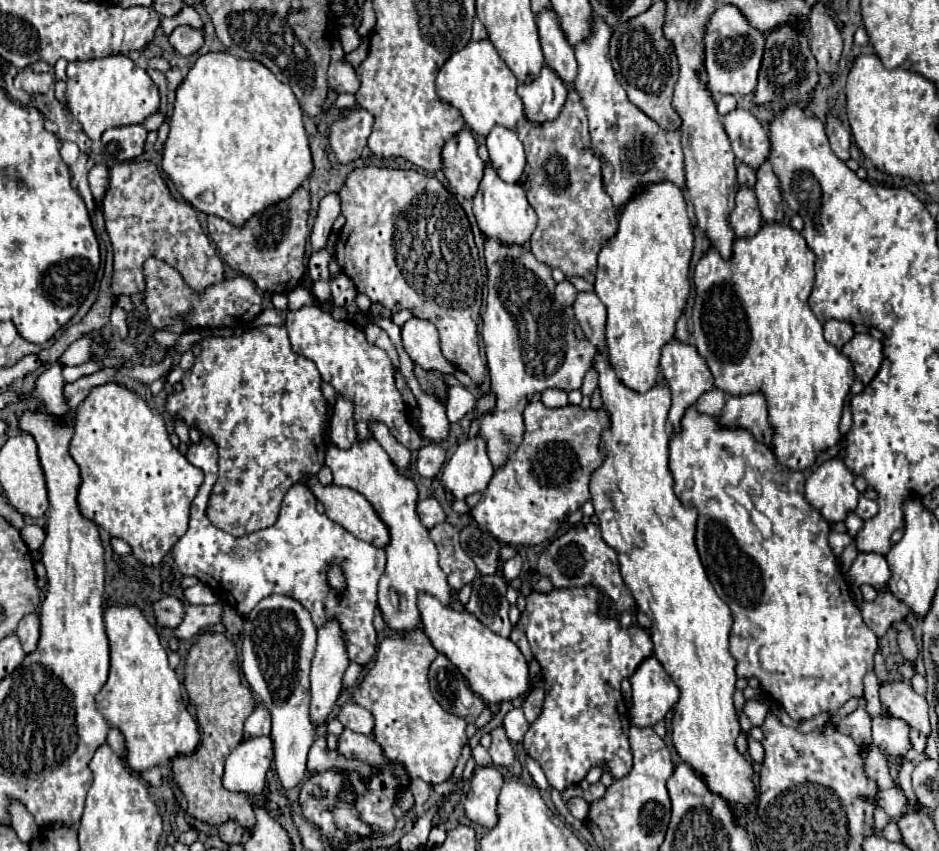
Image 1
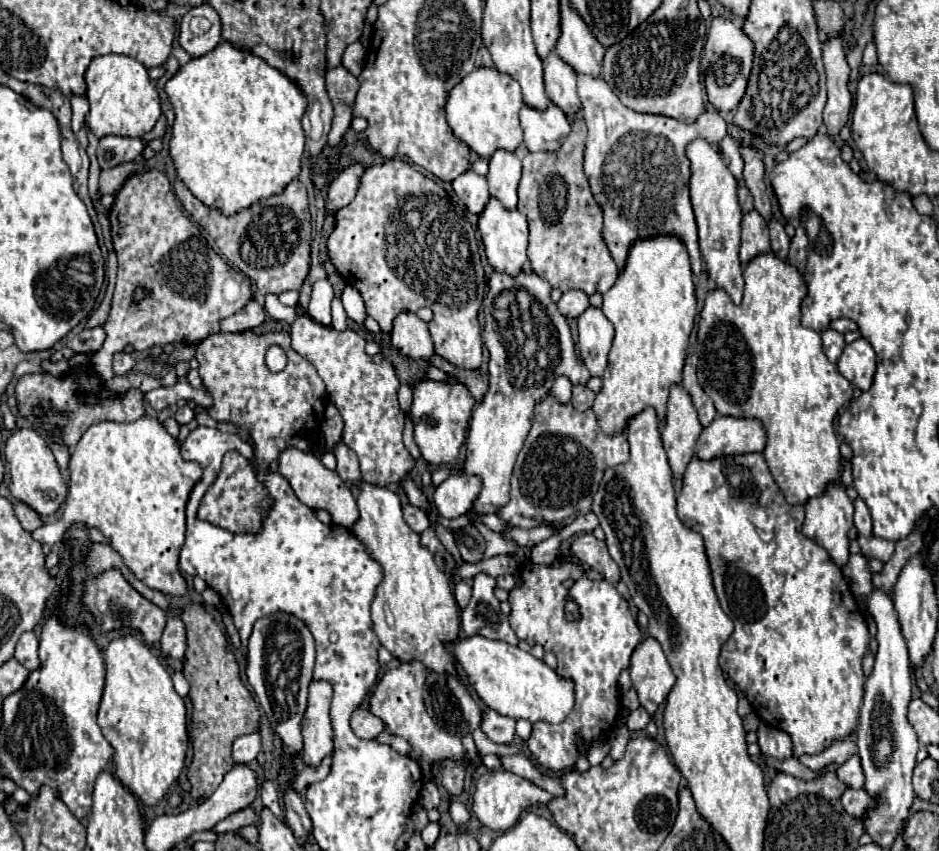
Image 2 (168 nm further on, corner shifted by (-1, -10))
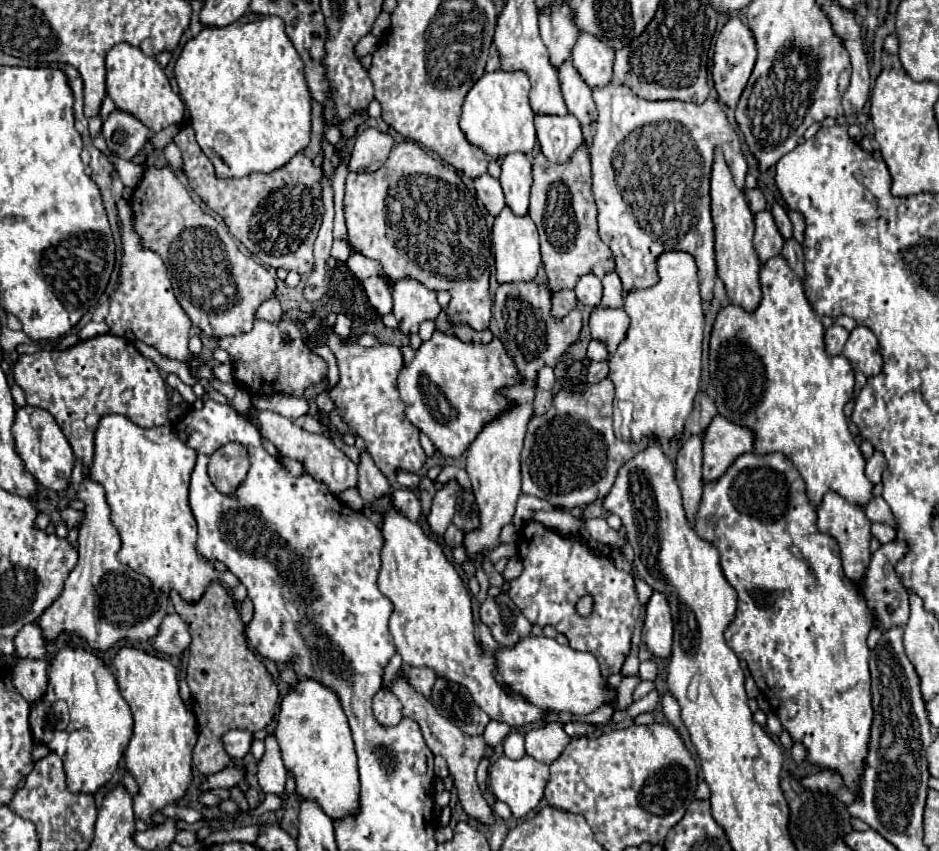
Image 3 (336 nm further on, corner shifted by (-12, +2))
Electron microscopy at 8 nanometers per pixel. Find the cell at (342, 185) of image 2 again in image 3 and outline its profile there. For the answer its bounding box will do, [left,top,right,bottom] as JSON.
[349,129,395,171]

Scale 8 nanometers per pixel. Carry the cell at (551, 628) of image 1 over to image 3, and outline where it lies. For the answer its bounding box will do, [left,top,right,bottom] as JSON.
[509,521,641,677]

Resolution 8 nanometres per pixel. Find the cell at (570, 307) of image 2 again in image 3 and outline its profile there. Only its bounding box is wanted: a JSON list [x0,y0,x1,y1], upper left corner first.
[575,275,603,307]

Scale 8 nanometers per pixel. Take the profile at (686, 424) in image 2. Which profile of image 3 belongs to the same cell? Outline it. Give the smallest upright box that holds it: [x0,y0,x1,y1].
[677,435,703,527]

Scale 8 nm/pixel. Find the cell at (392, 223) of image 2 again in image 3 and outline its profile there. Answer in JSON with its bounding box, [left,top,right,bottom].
[345,141,491,331]

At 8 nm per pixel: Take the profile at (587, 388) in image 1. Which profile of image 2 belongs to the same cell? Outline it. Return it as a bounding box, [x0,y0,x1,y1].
[578,307,614,377]

